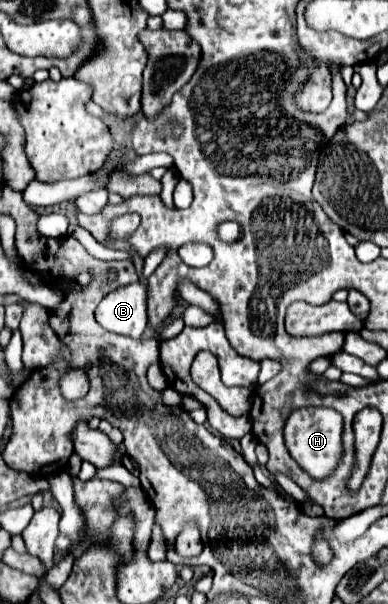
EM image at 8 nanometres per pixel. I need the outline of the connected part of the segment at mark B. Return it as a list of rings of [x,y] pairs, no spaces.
[[[133,282],[109,292],[97,306],[95,318],[109,332],[141,338],[147,326],[147,288]]]

